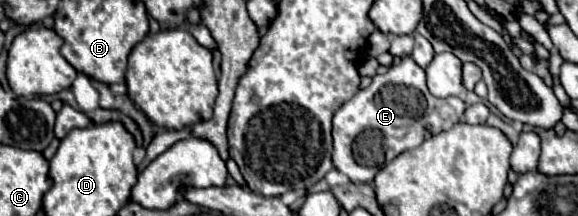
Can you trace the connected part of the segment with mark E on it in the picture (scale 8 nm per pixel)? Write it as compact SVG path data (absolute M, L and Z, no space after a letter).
M405 57L393 63L387 73L375 75L369 87L357 91L335 113L333 165L353 183L373 183L385 163L463 121L465 109L467 105L459 97L433 97L425 83L425 71L411 57Z

